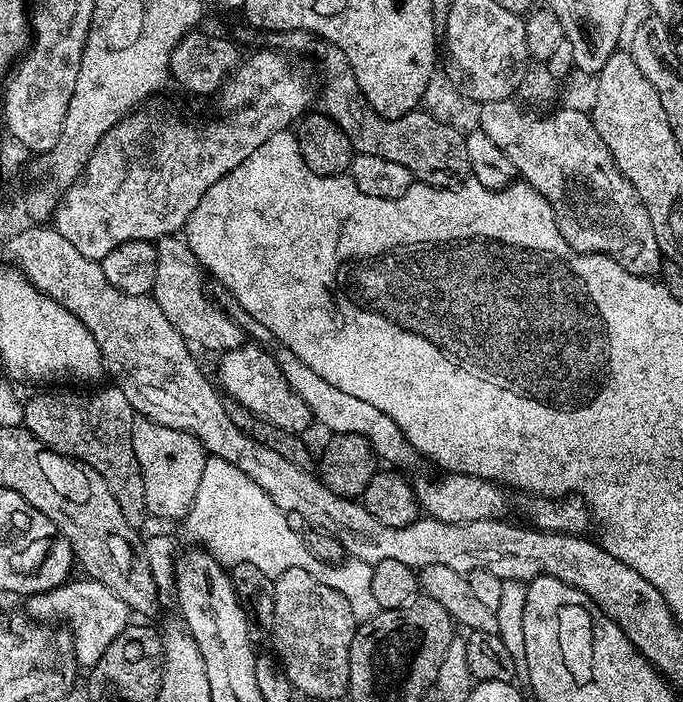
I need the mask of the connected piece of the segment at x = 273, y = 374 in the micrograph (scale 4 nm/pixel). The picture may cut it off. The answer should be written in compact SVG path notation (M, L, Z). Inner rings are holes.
M245 342L240 347L223 353L220 360L220 380L218 384L231 399L237 400L246 410L250 410L259 419L270 422L282 430L290 430L297 434L307 433L308 424L313 423L310 410L298 394L292 392L292 387L280 373L280 367L275 355L265 350L255 342Z

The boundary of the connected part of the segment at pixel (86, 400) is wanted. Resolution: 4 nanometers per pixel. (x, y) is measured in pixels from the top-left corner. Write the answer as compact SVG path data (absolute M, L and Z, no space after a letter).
M107 387L100 388L97 392L84 390L72 390L76 392L37 391L40 392L37 396L23 401L22 424L50 450L63 456L69 456L71 460L81 460L83 464L88 464L94 470L98 470L98 474L102 474L106 486L110 486L110 494L114 494L114 502L118 502L118 507L122 509L122 518L126 518L126 522L130 522L132 528L140 530L143 529L144 520L146 521L148 507L146 506L146 486L142 482L142 470L138 466L134 438L132 437L134 413L126 394L122 394L120 388Z

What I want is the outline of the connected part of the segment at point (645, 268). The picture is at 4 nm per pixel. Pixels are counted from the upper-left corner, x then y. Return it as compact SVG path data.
M515 99L481 104L479 131L487 134L494 141L494 146L498 146L498 150L502 150L502 154L506 154L506 158L514 162L519 179L534 186L534 190L538 190L538 194L542 194L542 198L550 202L556 215L558 230L562 230L562 238L570 242L575 252L597 252L614 258L614 262L630 270L630 274L655 277L661 271L662 253L654 238L650 214L646 214L646 206L642 198L638 198L638 190L634 190L622 170L618 170L598 130L594 130L591 115L579 113L571 106L563 106L553 116L540 120L538 113L527 112L523 107L525 105Z

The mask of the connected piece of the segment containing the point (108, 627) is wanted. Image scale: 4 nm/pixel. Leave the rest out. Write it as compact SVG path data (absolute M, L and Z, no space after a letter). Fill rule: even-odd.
M87 578L69 579L49 592L35 592L23 601L27 619L45 626L53 622L63 622L72 634L76 662L81 669L90 670L106 654L106 646L122 634L122 630L130 623L130 613L126 602L114 594L114 590L106 590L102 582Z

